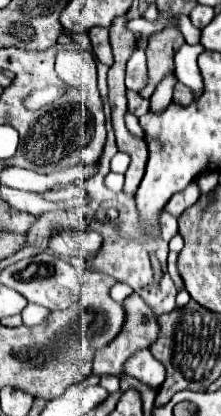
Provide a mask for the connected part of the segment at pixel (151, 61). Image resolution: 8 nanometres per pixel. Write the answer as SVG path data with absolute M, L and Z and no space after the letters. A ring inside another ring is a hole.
M170 23L166 29L148 39L148 47L146 47L148 83L139 92L142 97L148 99L154 93L158 81L162 81L162 77L166 77L166 73L174 71L174 53L182 45L184 45L184 37L174 23ZM152 41L156 41L156 43L150 45Z

